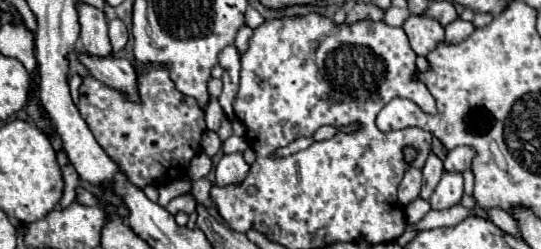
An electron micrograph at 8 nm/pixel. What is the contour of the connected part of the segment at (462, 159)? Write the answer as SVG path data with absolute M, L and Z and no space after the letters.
M456 147L456 149L448 151L448 155L444 159L444 169L464 173L470 167L472 159L474 159L474 149L472 147Z

